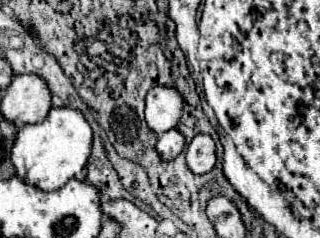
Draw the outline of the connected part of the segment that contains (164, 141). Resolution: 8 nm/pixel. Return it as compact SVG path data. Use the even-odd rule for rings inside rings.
M174 127L174 129L170 129L170 131L166 131L166 133L162 133L158 137L156 149L162 155L162 159L170 161L170 159L174 159L184 149L184 143L186 143L184 141L184 135Z

